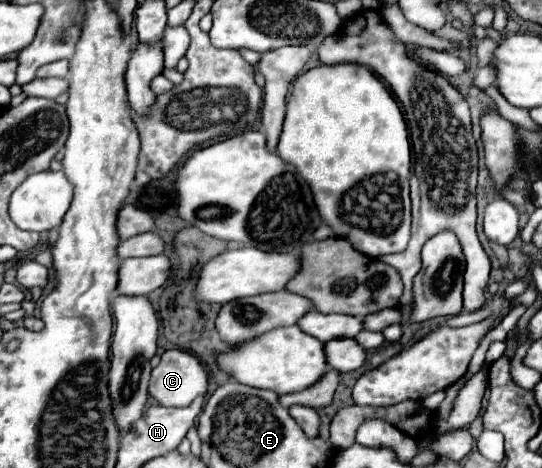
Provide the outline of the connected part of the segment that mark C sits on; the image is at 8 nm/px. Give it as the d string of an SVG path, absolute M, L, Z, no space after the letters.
M170 348L152 370L150 396L162 406L188 406L208 390L208 374L202 362L184 350Z

